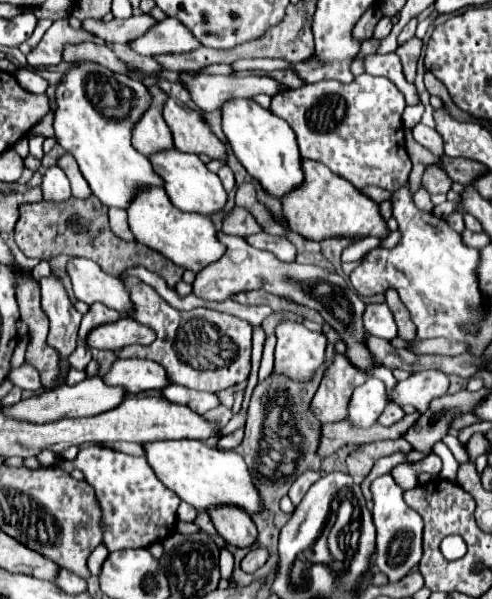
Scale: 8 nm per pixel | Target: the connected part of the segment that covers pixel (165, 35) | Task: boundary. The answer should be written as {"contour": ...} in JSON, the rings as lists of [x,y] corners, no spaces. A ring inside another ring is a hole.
{"contour":[[[166,18],[156,22],[154,28],[150,28],[142,38],[128,42],[128,46],[142,56],[156,56],[190,52],[196,50],[200,44],[176,18]]]}

